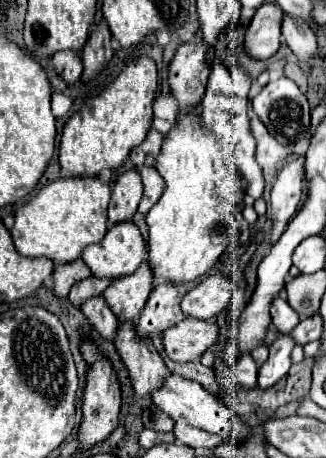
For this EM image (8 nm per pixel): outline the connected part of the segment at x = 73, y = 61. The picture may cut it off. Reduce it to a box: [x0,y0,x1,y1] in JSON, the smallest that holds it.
[53,52,81,84]

